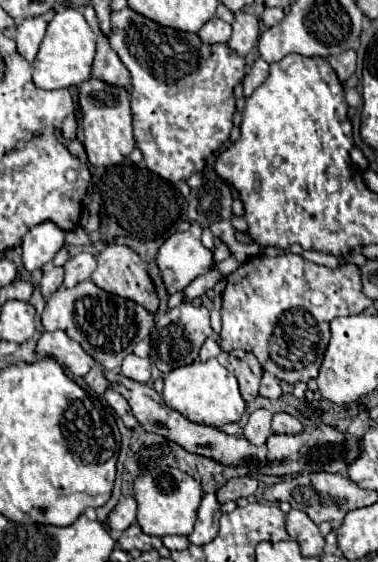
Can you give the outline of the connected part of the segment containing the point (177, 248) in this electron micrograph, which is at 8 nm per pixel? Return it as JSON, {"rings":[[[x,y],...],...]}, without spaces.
{"rings":[[[192,224],[188,232],[176,232],[160,246],[156,266],[168,294],[180,292],[194,278],[208,272],[212,250],[200,242],[200,234],[200,224]]]}

